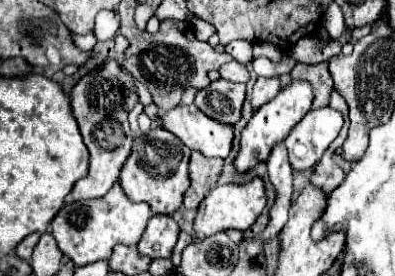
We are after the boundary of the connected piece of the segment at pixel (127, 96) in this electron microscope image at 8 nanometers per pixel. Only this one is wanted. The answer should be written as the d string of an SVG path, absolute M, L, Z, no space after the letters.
M106 59L102 67L92 69L74 85L70 99L74 117L80 125L80 133L90 151L90 171L86 177L76 181L72 195L76 201L102 197L118 181L122 165L132 153L134 137L128 123L128 111L132 111L138 103L136 79L116 59Z

